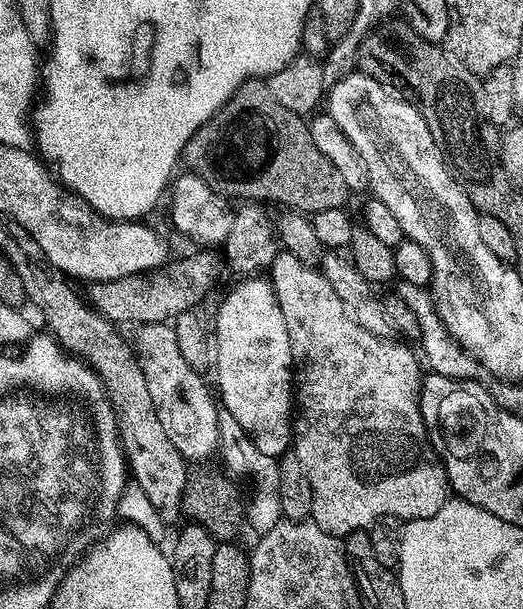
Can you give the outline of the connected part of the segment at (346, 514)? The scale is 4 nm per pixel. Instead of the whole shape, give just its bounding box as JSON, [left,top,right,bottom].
[269,252,451,536]

